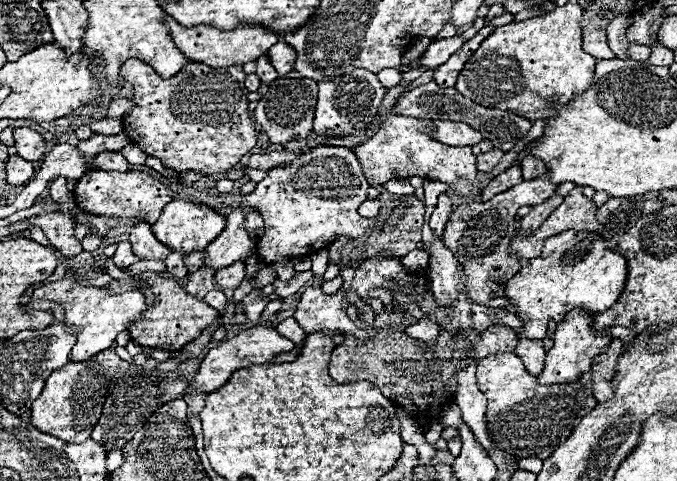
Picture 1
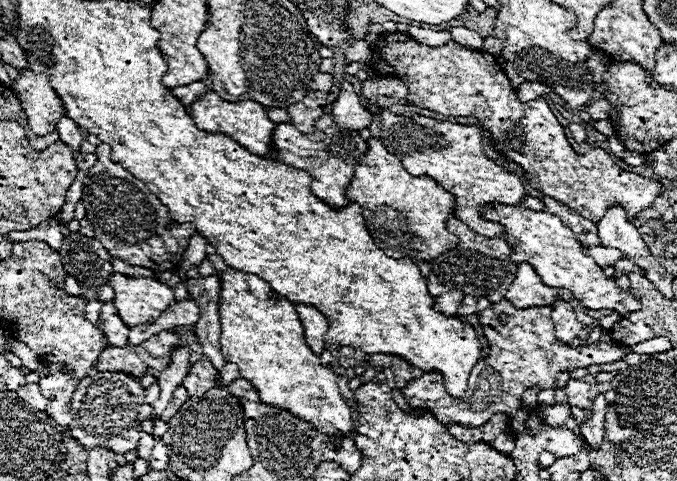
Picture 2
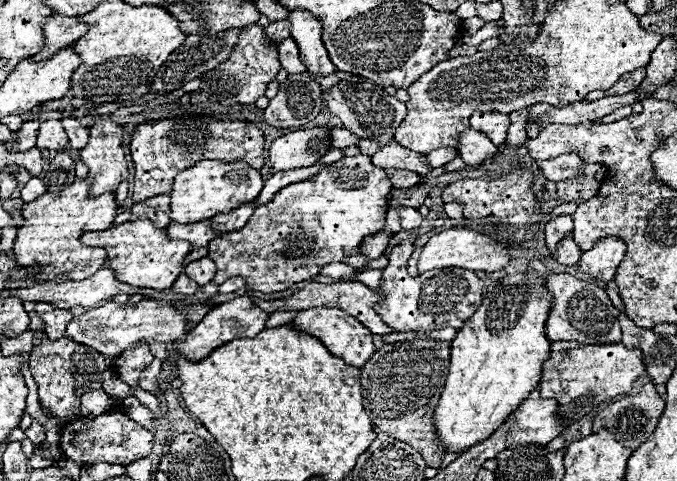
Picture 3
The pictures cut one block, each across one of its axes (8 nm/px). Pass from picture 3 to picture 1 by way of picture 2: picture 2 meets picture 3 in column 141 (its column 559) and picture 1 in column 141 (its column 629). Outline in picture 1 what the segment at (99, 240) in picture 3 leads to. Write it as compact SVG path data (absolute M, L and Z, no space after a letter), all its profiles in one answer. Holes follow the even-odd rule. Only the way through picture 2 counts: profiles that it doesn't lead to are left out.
M74 276L40 286L32 294L32 300L38 300L38 298L62 302L64 314L66 314L64 322L70 326L70 330L74 330L78 334L78 342L74 344L74 350L70 354L72 362L86 360L86 358L92 358L94 354L102 352L102 350L108 350L114 344L116 336L122 330L128 330L130 322L146 310L144 294L138 290L130 290L130 292L122 292L122 294L110 294L106 288L90 286L86 280L74 280Z

